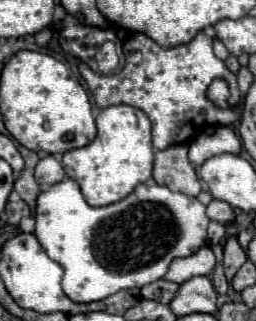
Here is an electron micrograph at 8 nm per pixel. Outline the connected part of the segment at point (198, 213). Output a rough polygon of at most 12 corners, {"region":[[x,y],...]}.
{"region":[[71,178],[37,196],[63,292],[103,300],[207,244],[205,206],[139,184],[89,206]]}

